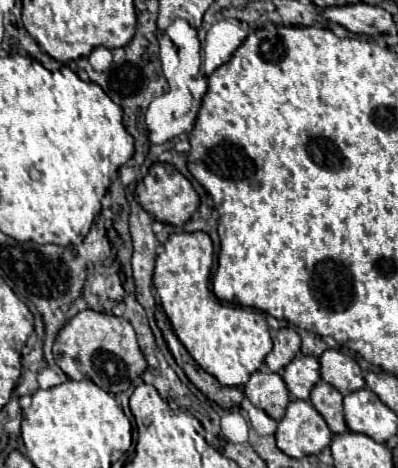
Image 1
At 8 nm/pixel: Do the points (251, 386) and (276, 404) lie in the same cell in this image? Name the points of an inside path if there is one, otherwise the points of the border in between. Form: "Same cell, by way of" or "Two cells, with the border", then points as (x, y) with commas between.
Same cell, by way of (265, 392)

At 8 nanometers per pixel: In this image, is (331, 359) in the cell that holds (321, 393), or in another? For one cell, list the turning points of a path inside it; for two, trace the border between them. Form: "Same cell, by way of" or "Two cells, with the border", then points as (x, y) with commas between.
Two cells, with the border (321, 379), (324, 382), (331, 384), (334, 388), (336, 388), (336, 390), (338, 390), (338, 392), (340, 392), (340, 394), (343, 394), (343, 396)

